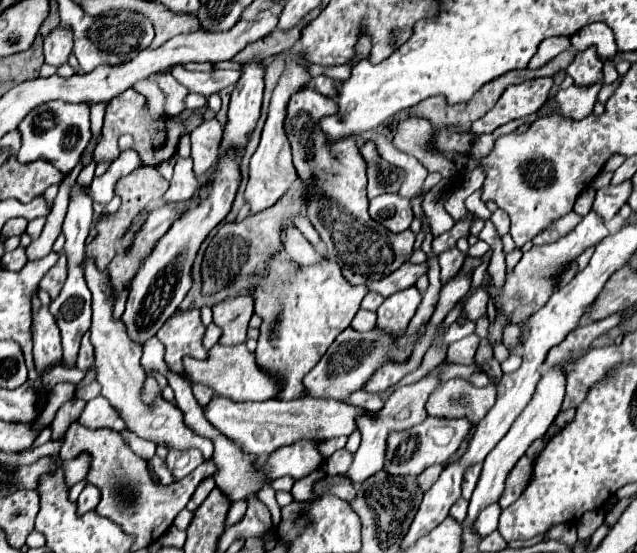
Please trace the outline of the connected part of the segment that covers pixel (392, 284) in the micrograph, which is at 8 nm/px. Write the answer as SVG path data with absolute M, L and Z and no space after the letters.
M406 262L396 272L392 272L390 276L386 276L386 278L382 278L378 282L370 282L368 288L372 292L378 292L384 298L388 298L394 292L400 292L400 290L406 290L406 288L414 286L416 280L422 274L426 274L426 264L410 264L410 262Z

